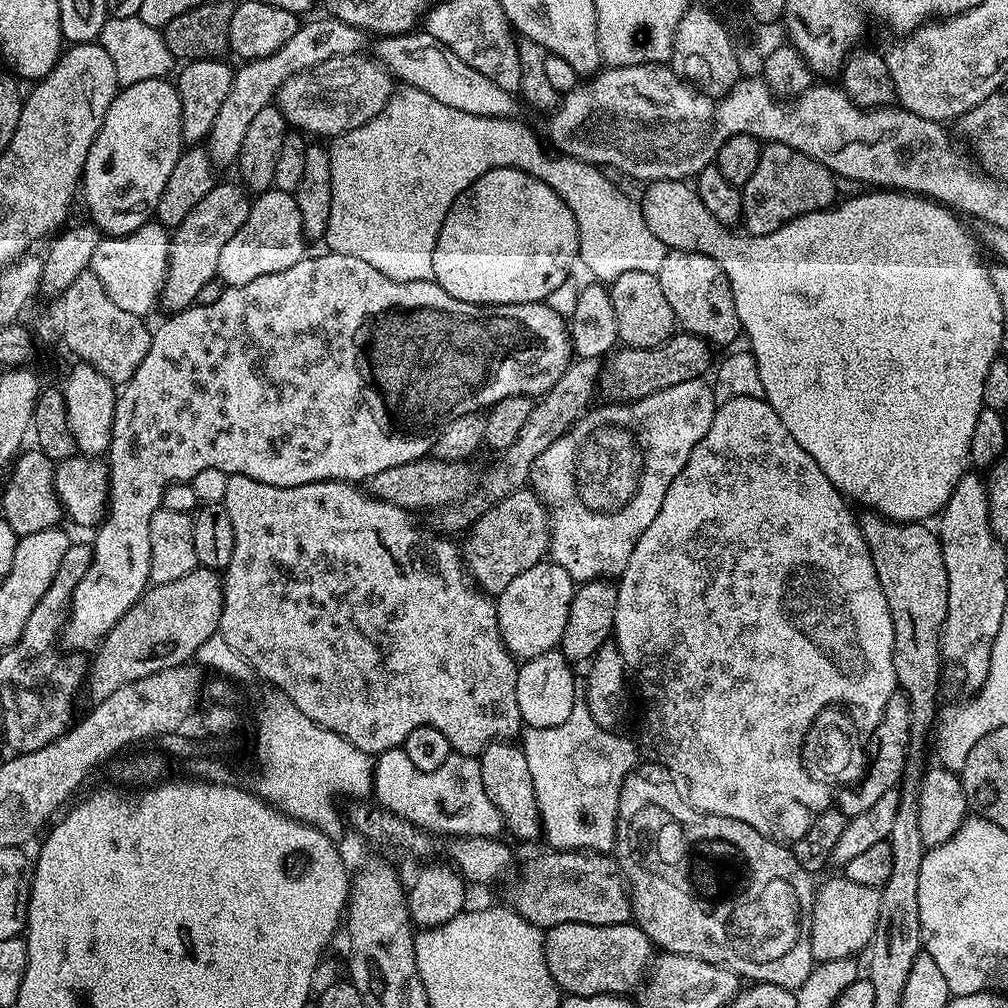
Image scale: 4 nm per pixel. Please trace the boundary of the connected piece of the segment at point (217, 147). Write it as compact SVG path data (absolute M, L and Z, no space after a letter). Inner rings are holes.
M335 18L323 19L312 20L309 24L301 23L294 38L290 38L286 46L282 46L266 58L241 63L241 68L235 69L230 94L226 94L226 102L222 102L222 107L218 109L218 114L214 117L214 126L206 141L208 158L217 169L228 168L231 164L233 167L239 161L242 141L246 138L246 129L250 127L250 121L257 116L258 110L273 103L277 91L291 76L318 66L335 56L354 56L365 51L366 36L360 29Z

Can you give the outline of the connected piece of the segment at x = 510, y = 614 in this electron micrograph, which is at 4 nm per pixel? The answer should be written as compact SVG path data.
M550 560L535 564L506 586L497 597L496 613L499 630L509 653L518 660L528 661L555 649L565 633L570 604L575 594L576 582L566 570Z

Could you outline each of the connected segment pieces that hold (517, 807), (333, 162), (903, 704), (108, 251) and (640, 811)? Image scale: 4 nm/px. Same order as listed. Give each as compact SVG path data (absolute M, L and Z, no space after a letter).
M495 740L486 746L478 757L482 786L486 786L486 798L494 802L503 827L516 840L540 840L540 811L538 798L534 794L534 778L530 778L530 765L526 763L526 754L519 743L507 740Z
M397 87L393 91L392 97L386 102L383 110L374 118L370 118L370 122L366 122L341 136L331 137L330 143L327 145L328 157L330 158L330 190L332 191L328 229L324 232L324 240L328 244L327 247L338 254L350 254L350 258L362 258L362 262L367 262L369 266L374 266L374 270L386 274L386 278L391 280L401 280L402 282L432 280L432 275L434 274L434 246L438 242L438 234L442 230L442 222L446 222L446 214L450 214L450 206L454 206L458 194L465 192L475 180L482 178L482 174L486 174L490 170L495 168L517 168L542 182L546 182L546 186L550 186L555 190L566 202L566 206L570 206L574 218L578 222L578 238L580 239L578 260L581 265L585 264L588 267L588 272L592 275L589 277L595 278L600 282L611 282L622 278L622 274L628 274L633 271L659 275L668 249L665 243L659 241L652 234L649 226L646 225L645 216L641 212L639 203L635 199L632 200L622 189L615 188L604 177L607 175L597 165L575 160L572 156L553 154L547 147L544 149L540 145L539 138L526 125L519 124L518 121L519 119L516 118L506 120L504 118L482 118L478 114L466 114L466 110L454 110L454 106L446 106L442 102L438 102L438 98L430 98L430 94L426 94L417 88Z
M897 690L886 704L884 718L875 729L876 753L873 754L872 761L867 761L868 773L861 778L860 784L854 785L853 788L844 786L839 789L841 792L838 792L838 807L845 816L851 818L863 814L870 810L870 806L874 806L874 802L878 802L878 798L882 798L882 794L897 791L900 781L904 778L904 767L908 761L908 743L912 740L911 725L908 695Z
M159 222L143 224L129 236L114 236L101 239L98 250L94 250L91 272L98 274L98 282L106 286L106 294L122 310L135 316L147 317L148 311L159 305L160 292L168 277L168 255L170 254L170 232Z
M667 782L654 789L649 789L645 798L636 803L630 812L625 809L620 809L618 812L614 859L619 864L632 893L634 923L652 939L653 945L657 949L664 952L702 958L711 964L729 968L748 982L773 984L793 990L800 988L814 967L810 950L810 922L812 921L812 901L814 899L813 877L796 860L791 847L783 848L782 845L775 844L771 840L773 838L771 835L754 830L754 826L750 826L746 822L738 822L734 818L711 816L709 812L698 811L686 799L685 793L681 789L679 792L676 787L675 783Z

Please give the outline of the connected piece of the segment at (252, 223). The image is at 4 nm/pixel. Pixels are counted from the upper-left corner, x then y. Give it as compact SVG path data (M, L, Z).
M273 186L252 200L252 209L246 222L242 222L242 230L226 242L222 258L218 258L217 277L221 281L224 279L225 285L237 288L246 286L246 282L254 282L254 278L290 270L290 266L305 259L304 244L306 237L302 230L302 214L298 214L295 195Z

